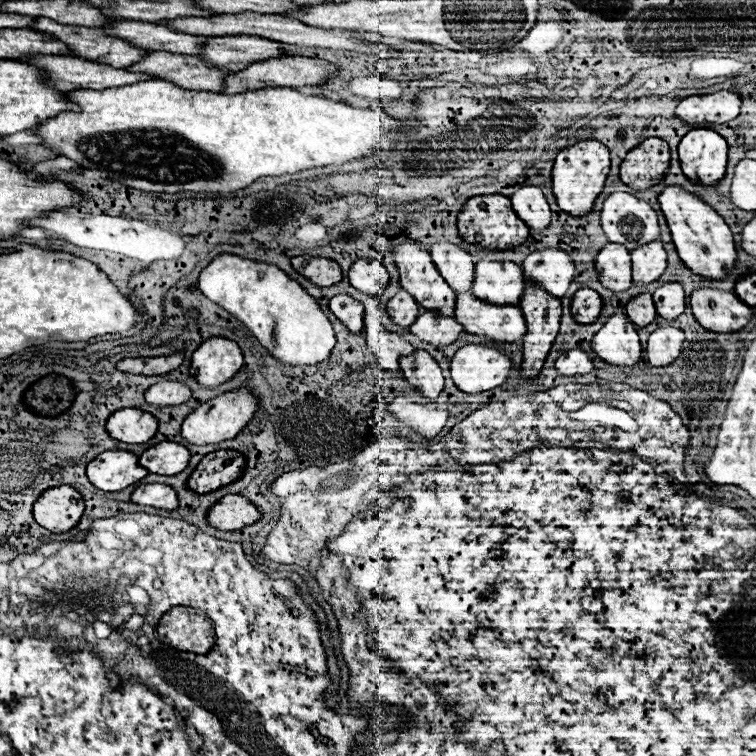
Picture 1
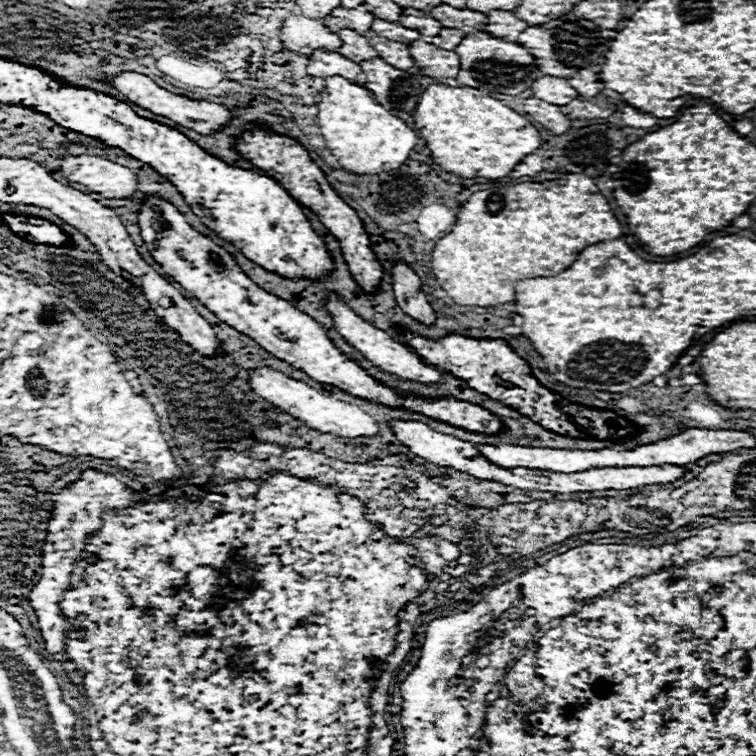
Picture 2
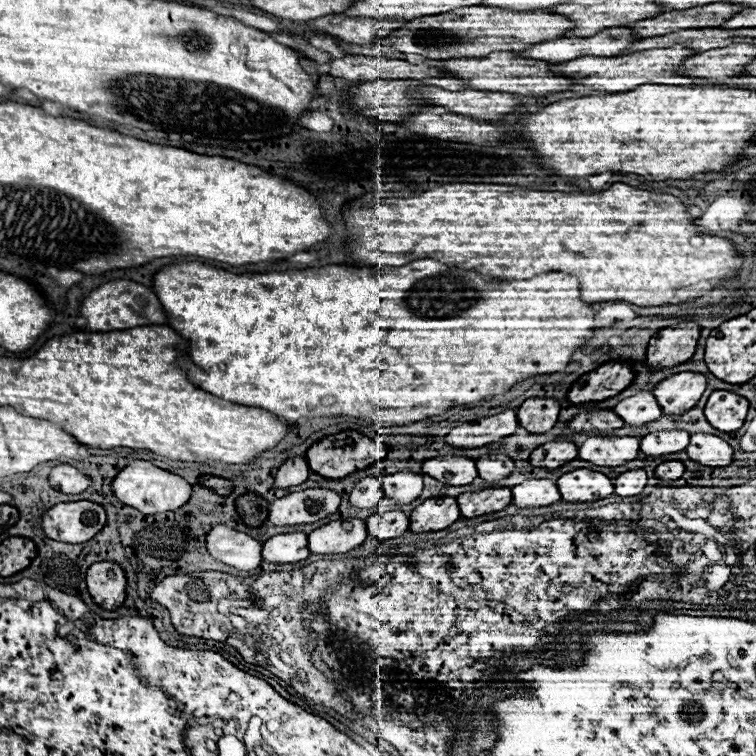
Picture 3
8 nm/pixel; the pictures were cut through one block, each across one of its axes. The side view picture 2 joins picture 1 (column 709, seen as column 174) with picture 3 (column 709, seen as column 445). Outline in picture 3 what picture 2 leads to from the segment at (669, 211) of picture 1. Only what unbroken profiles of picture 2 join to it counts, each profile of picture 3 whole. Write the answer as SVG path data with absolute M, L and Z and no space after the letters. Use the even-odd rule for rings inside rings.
M716 390L710 394L704 412L706 412L708 422L714 428L718 428L722 432L734 432L746 420L748 400L744 396L734 394L734 392Z

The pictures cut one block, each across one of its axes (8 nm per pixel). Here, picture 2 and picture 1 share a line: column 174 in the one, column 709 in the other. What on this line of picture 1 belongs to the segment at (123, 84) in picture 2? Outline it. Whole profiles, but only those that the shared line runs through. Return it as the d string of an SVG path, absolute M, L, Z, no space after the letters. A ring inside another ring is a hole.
M714 92L704 96L688 96L676 106L676 118L686 124L716 122L724 124L734 120L740 114L742 98L736 92Z

